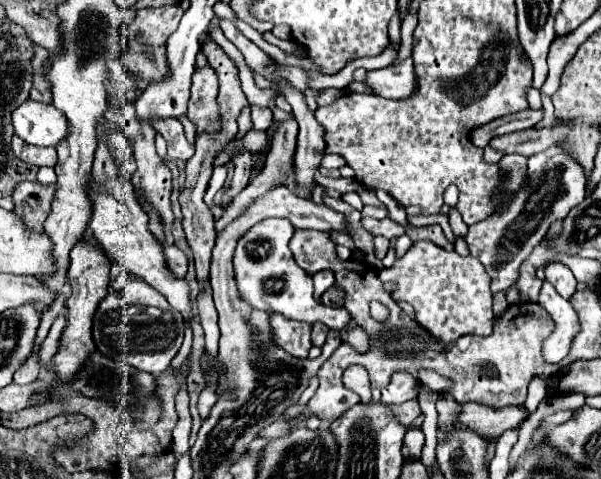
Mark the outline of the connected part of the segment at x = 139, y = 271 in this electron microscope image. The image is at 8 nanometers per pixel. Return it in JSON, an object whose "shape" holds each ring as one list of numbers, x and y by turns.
{"shape":[[119,175,113,181,113,191,105,191,105,195,97,195,95,189,97,187,93,187,93,181,91,181,91,195,93,195,93,215,89,221,91,235,97,239,97,243,101,243,101,247,105,247,105,253,109,253,109,257,115,263,121,263,127,271,135,273,147,285,151,285,153,289,163,293,169,301,169,305,179,309,181,315,185,317,185,321,191,323,195,313,191,311,189,281,179,279,177,275,173,275,169,271,165,255,163,255,163,247,153,239,153,235,149,235,145,213,141,211,137,199,133,195,131,183,127,179,121,179,121,175]]}

